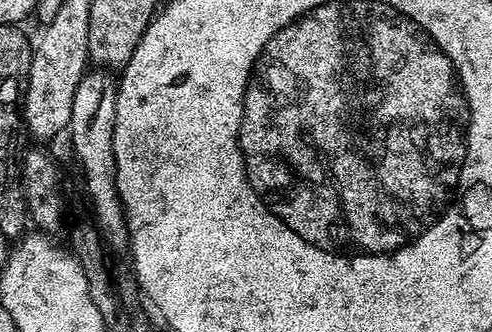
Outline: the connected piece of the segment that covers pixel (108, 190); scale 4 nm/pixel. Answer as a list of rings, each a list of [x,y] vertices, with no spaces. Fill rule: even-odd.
[[[88,69],[83,72],[81,81],[77,85],[77,93],[73,93],[73,113],[71,114],[71,126],[69,128],[69,144],[74,151],[74,158],[77,160],[78,170],[83,170],[87,178],[87,195],[91,198],[91,211],[95,228],[99,231],[100,240],[108,248],[115,251],[126,252],[131,246],[129,237],[129,225],[127,215],[123,212],[123,202],[117,189],[117,161],[113,153],[113,129],[115,128],[115,114],[117,113],[117,79],[110,70]]]

